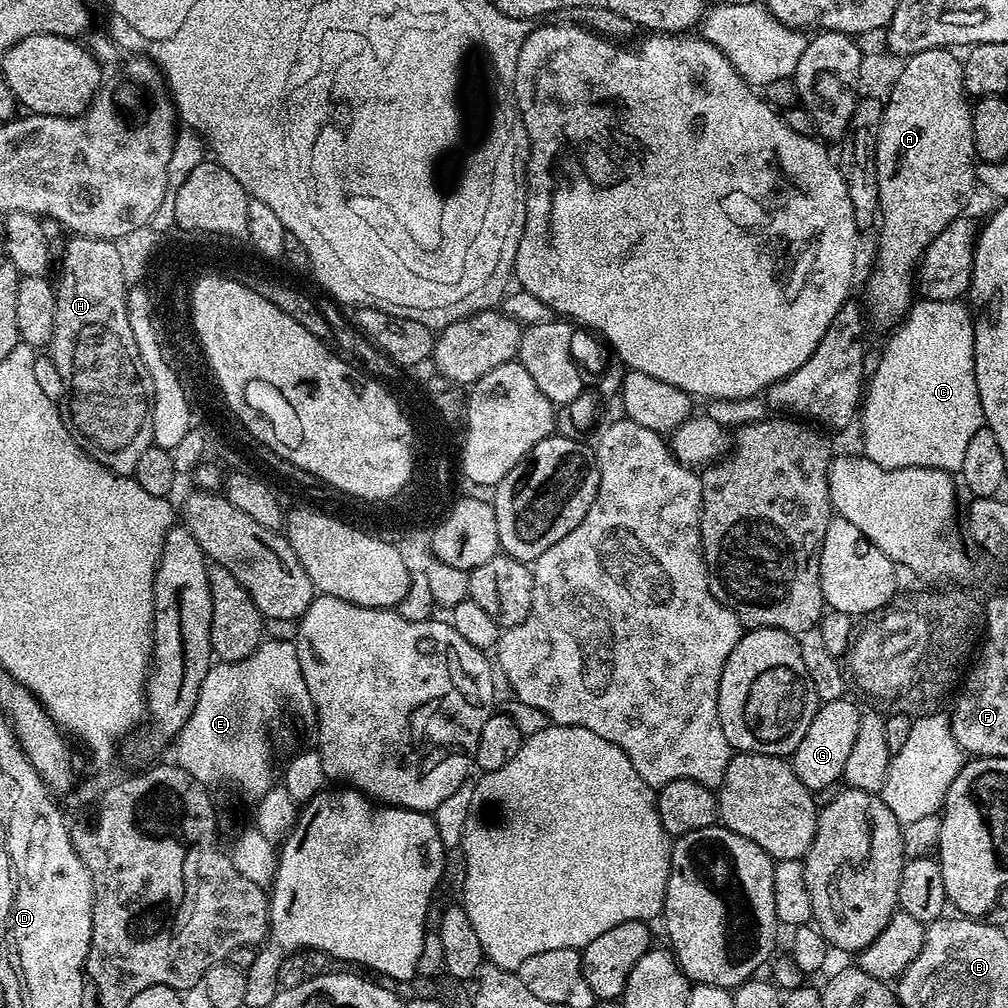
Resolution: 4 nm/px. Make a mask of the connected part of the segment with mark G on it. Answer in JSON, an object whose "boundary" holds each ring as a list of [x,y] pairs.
{"boundary":[[[851,698],[826,702],[817,707],[810,726],[806,726],[806,734],[802,734],[802,742],[798,742],[798,746],[792,751],[790,757],[794,774],[798,774],[798,782],[802,782],[802,786],[806,786],[814,794],[820,794],[823,788],[830,787],[835,780],[839,781],[843,777],[846,758],[850,754],[850,749],[854,747],[854,738],[858,738],[861,715],[861,709],[856,709],[856,704]]]}

